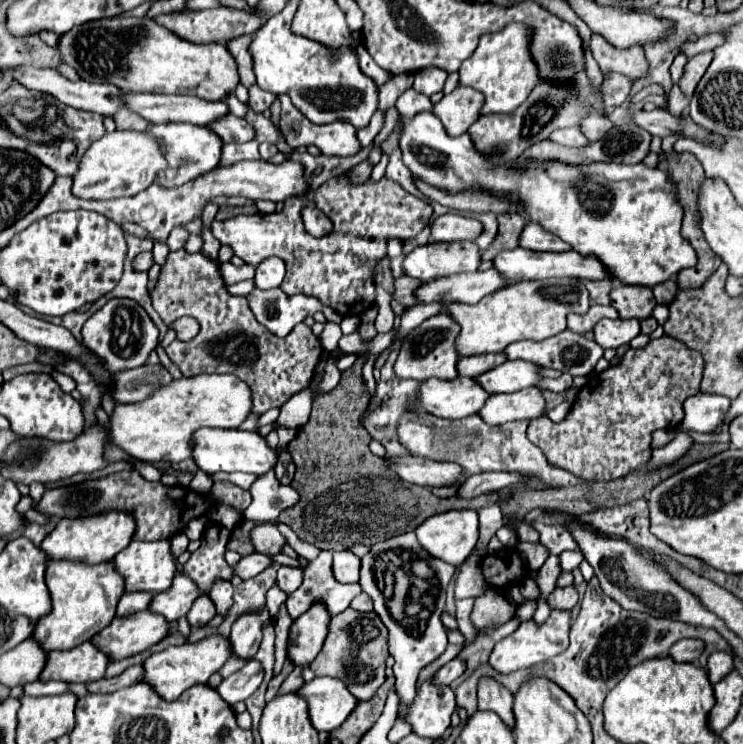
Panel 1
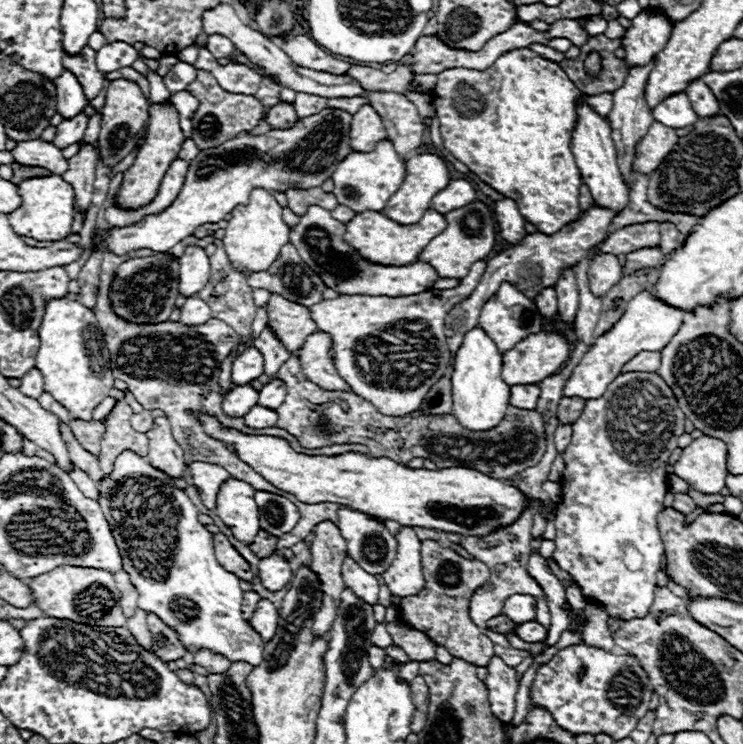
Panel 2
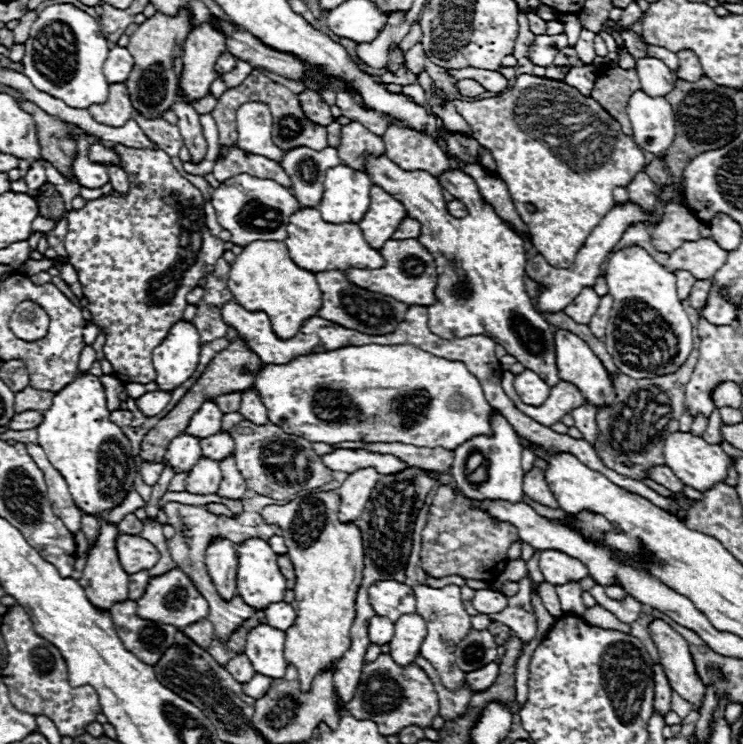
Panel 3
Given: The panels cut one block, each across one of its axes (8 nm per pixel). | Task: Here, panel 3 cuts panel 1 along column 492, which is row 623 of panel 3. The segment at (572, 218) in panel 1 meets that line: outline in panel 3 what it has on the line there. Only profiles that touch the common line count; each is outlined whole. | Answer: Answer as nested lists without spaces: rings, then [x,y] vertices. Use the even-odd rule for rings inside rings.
[[[172,568],[160,576],[150,578],[144,596],[138,598],[138,616],[146,618],[146,620],[170,624],[170,626],[182,630],[182,628],[186,628],[198,620],[204,620],[208,616],[208,602],[194,588],[190,578],[180,568]]]

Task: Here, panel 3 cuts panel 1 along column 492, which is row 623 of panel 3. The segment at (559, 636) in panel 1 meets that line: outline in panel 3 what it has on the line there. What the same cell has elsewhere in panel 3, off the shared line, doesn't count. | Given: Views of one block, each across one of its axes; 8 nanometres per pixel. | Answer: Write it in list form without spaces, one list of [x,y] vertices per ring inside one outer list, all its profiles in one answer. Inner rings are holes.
[[[654,618],[648,626],[650,636],[658,648],[658,662],[664,666],[666,678],[674,692],[698,706],[704,700],[704,686],[696,676],[688,642],[664,620]]]

